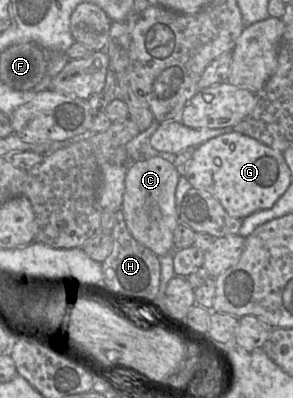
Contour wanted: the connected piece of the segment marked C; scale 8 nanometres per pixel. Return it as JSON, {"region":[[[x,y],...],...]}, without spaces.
{"region":[[[162,157],[142,158],[127,167],[121,212],[131,235],[157,256],[172,253],[174,231],[179,224],[175,192],[179,173],[172,162]]]}

